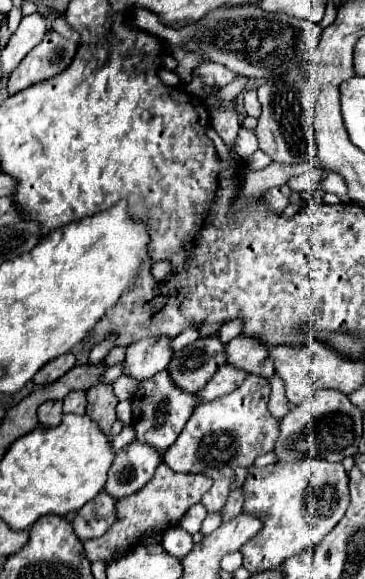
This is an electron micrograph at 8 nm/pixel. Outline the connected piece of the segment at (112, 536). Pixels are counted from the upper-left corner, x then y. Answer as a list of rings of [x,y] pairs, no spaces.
[[[167,464],[159,466],[155,476],[135,494],[119,498],[117,508],[117,520],[103,536],[87,540],[85,542],[85,554],[91,562],[113,562],[127,552],[131,552],[137,544],[141,544],[143,538],[153,534],[163,534],[171,528],[179,526],[179,520],[185,516],[185,512],[201,500],[201,496],[211,488],[211,478],[203,474],[181,474],[173,472]]]

